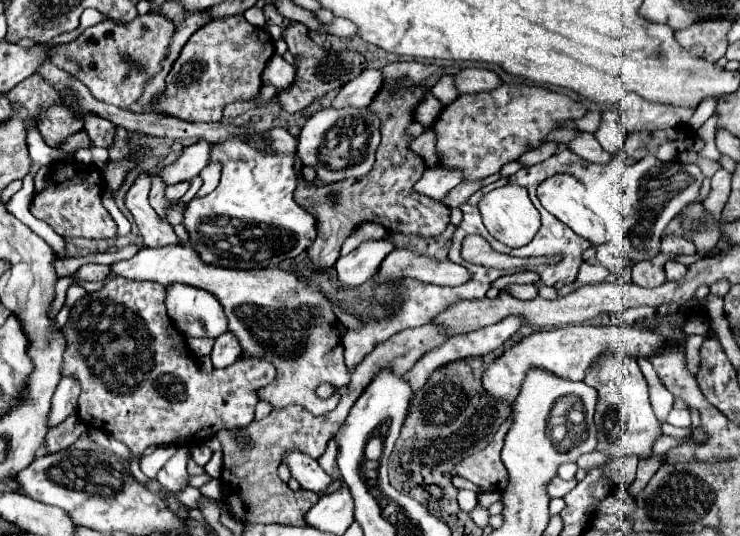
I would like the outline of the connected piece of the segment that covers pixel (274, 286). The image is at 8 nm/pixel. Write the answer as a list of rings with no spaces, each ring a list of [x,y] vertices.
[[[190,244],[142,248],[130,260],[114,262],[112,272],[130,280],[152,280],[162,286],[188,284],[214,294],[224,308],[228,328],[240,340],[242,354],[262,356],[276,366],[276,380],[258,392],[260,400],[270,402],[274,408],[300,404],[314,414],[326,414],[336,408],[340,400],[338,394],[320,400],[314,390],[320,382],[346,386],[350,380],[348,368],[340,366],[340,338],[332,334],[336,322],[334,308],[338,308],[338,304],[316,290],[312,280],[304,282],[294,272],[280,268],[232,270],[204,264]]]

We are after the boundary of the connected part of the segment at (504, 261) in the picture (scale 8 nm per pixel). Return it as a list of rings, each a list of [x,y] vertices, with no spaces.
[[[478,234],[466,236],[462,242],[462,258],[466,262],[474,262],[480,266],[490,266],[490,268],[522,268],[522,266],[538,266],[538,264],[558,264],[560,256],[554,258],[512,258],[508,254],[500,254],[492,250],[492,246]]]

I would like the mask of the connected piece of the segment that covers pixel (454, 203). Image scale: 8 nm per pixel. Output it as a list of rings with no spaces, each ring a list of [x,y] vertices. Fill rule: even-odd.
[[[500,174],[490,176],[490,178],[484,178],[484,180],[478,180],[478,182],[460,182],[456,188],[452,188],[452,190],[444,196],[442,204],[446,204],[448,208],[458,208],[458,206],[462,206],[474,192],[478,192],[478,190],[480,190],[482,186],[486,186],[486,184],[496,182],[498,178],[500,178]]]

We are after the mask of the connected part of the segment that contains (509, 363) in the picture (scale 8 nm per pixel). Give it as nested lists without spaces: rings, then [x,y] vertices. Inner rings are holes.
[[[620,324],[620,326],[564,326],[564,328],[556,328],[556,330],[534,332],[528,338],[524,338],[522,342],[518,342],[514,348],[506,350],[484,372],[482,384],[490,396],[508,400],[512,404],[512,400],[520,392],[520,384],[522,384],[528,368],[532,368],[532,366],[546,368],[560,378],[584,380],[586,372],[602,356],[612,354],[612,356],[622,356],[622,358],[624,356],[626,358],[652,358],[654,354],[658,354],[664,348],[684,346],[684,344],[686,344],[686,336],[682,340],[672,340],[662,334],[654,334],[654,332],[646,332],[646,330],[642,332],[640,328],[626,326],[626,324]]]

